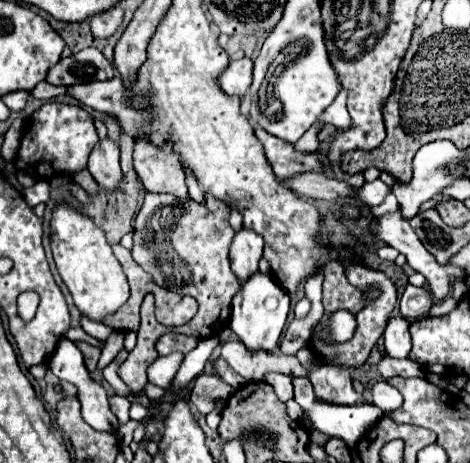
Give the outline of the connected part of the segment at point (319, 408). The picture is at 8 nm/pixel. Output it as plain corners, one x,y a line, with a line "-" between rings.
292,377
294,387
294,399
304,409
304,415
308,417
308,431
310,433
322,433
326,437
338,437
346,441
348,447
354,447
358,439
384,415
384,411
372,403
360,403
360,405
336,405
328,401
320,401
314,391
308,377

